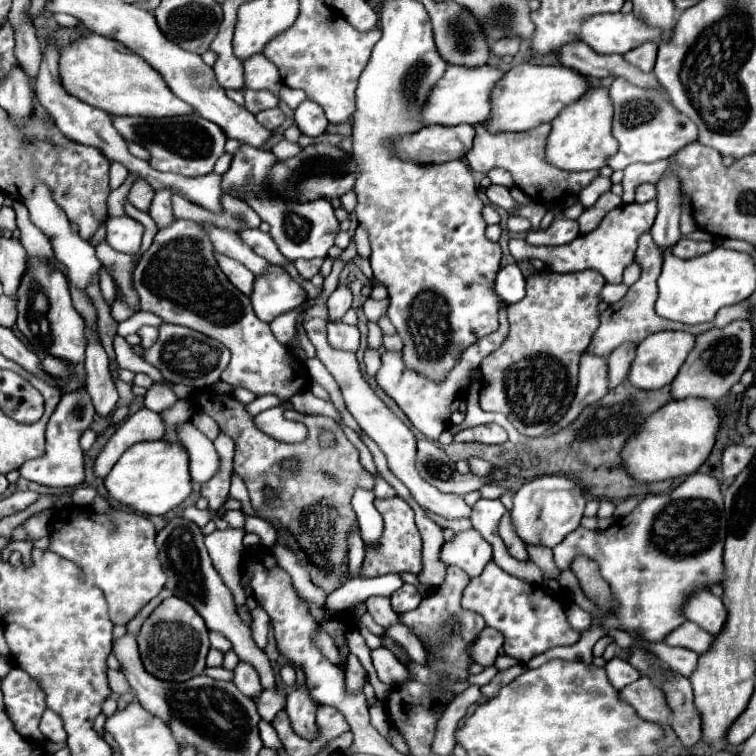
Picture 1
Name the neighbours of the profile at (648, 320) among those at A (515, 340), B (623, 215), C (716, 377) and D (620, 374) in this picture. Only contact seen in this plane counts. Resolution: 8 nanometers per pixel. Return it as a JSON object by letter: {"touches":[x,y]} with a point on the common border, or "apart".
{"A":{"touches":[593,334]},"B":{"touches":[637,244]},"C":{"touches":[721,327]},"D":{"touches":[620,345]}}

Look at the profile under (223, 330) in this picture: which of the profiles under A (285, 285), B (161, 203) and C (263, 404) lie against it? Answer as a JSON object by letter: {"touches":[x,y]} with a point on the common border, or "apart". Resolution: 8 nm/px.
{"A":{"touches":[255,314]},"B":{"touches":[167,226]},"C":{"touches":[271,394]}}

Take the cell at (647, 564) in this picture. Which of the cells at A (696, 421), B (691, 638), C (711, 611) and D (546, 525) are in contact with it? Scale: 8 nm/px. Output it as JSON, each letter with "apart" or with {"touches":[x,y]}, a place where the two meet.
{"A":{"touches":[688,475]},"B":{"touches":[672,629]},"C":{"touches":[685,598]},"D":{"touches":[566,537]}}

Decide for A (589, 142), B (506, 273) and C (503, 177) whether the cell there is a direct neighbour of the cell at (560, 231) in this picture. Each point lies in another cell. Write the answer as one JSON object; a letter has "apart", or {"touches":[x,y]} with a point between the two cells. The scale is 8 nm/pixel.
{"A":"apart","B":"apart","C":"apart"}

